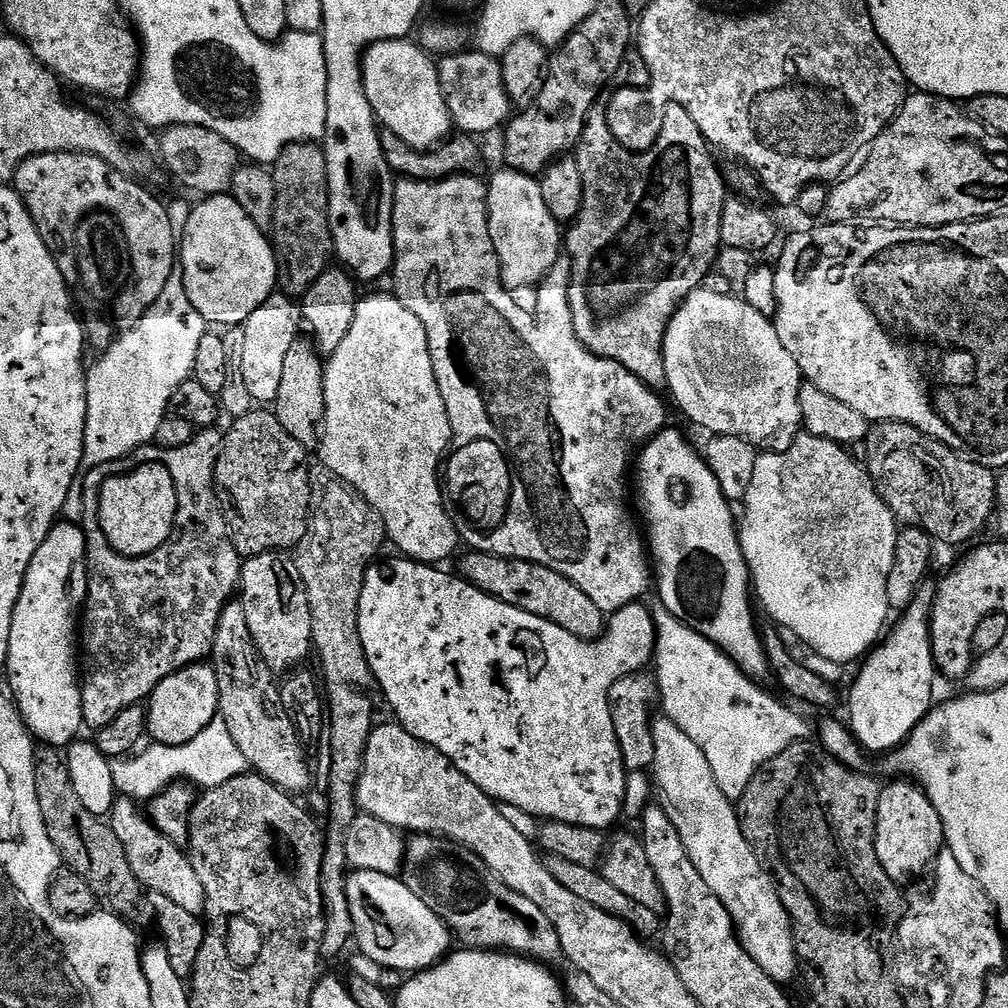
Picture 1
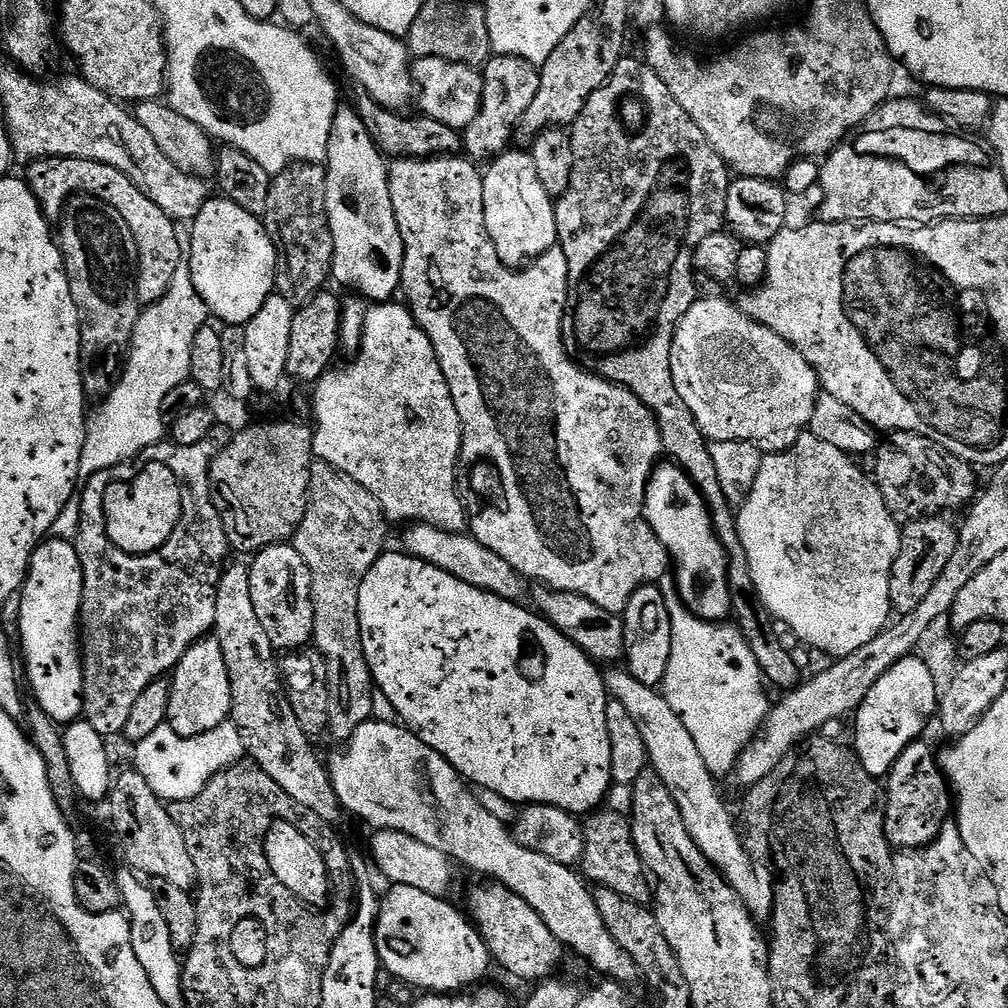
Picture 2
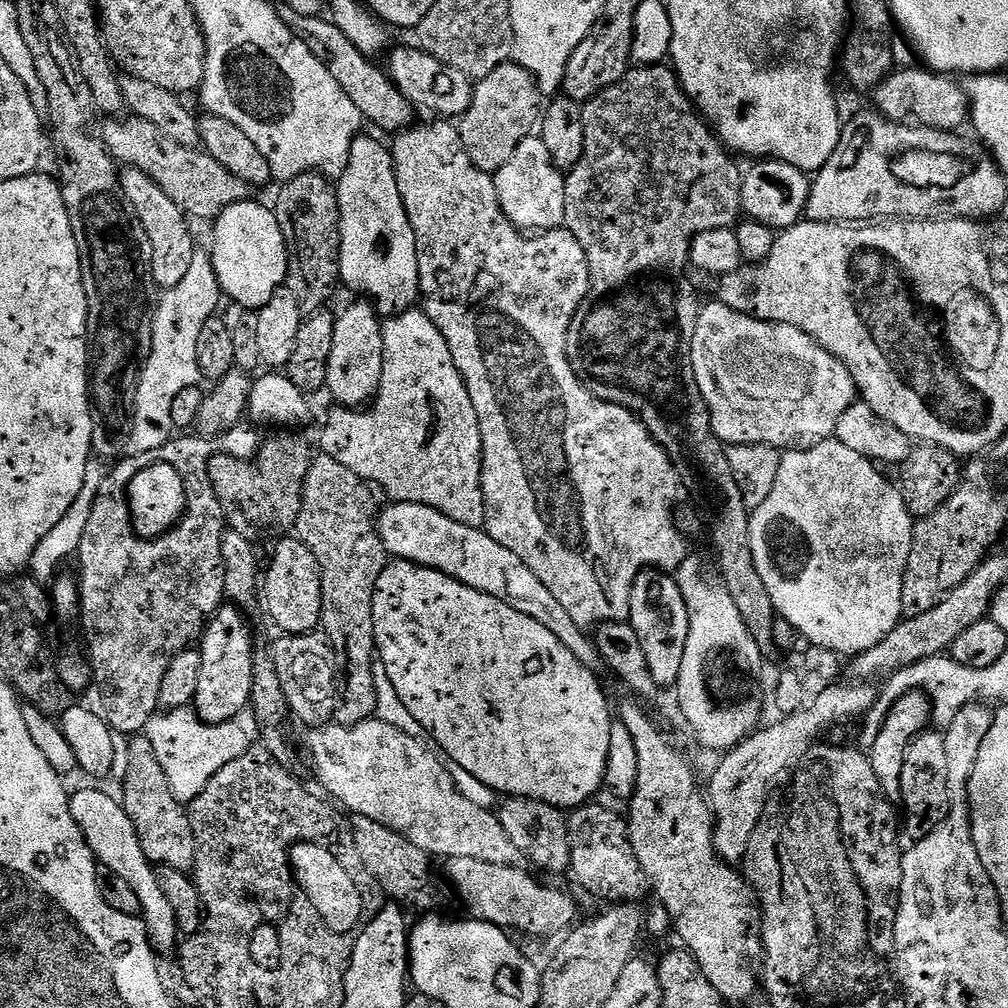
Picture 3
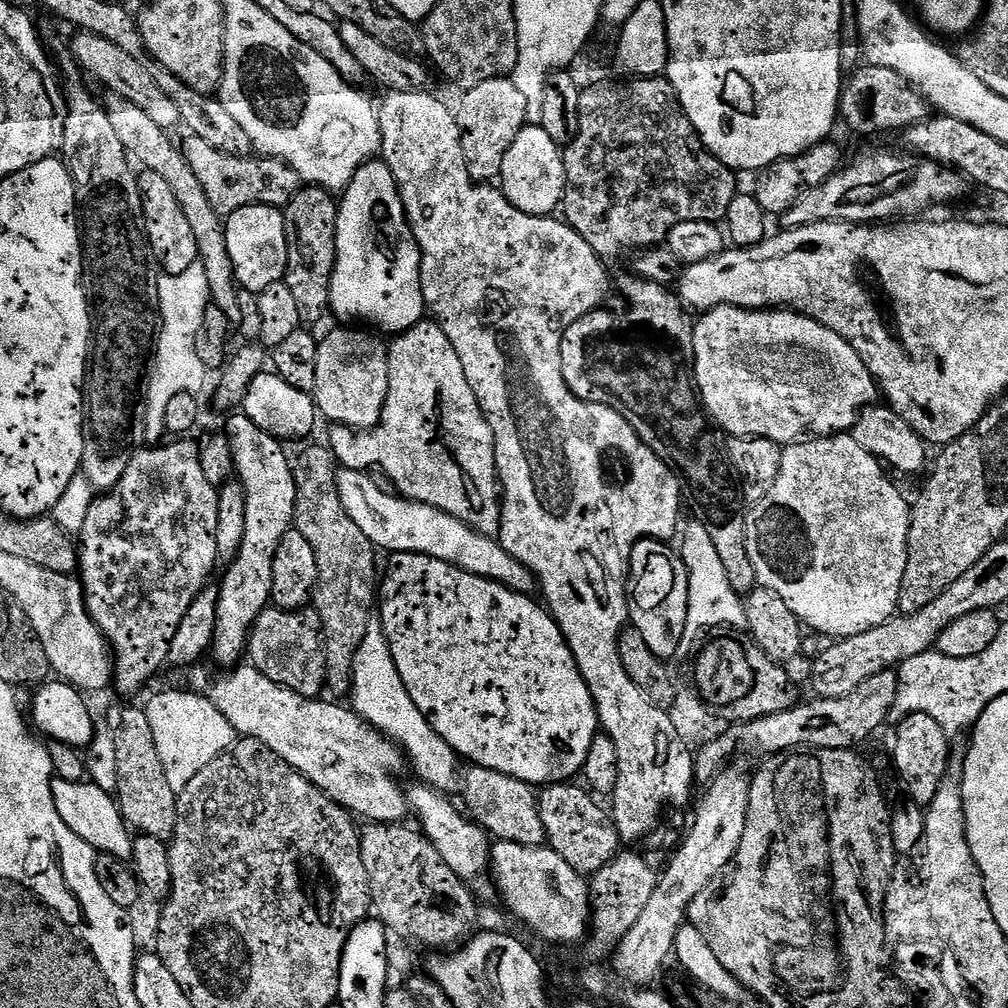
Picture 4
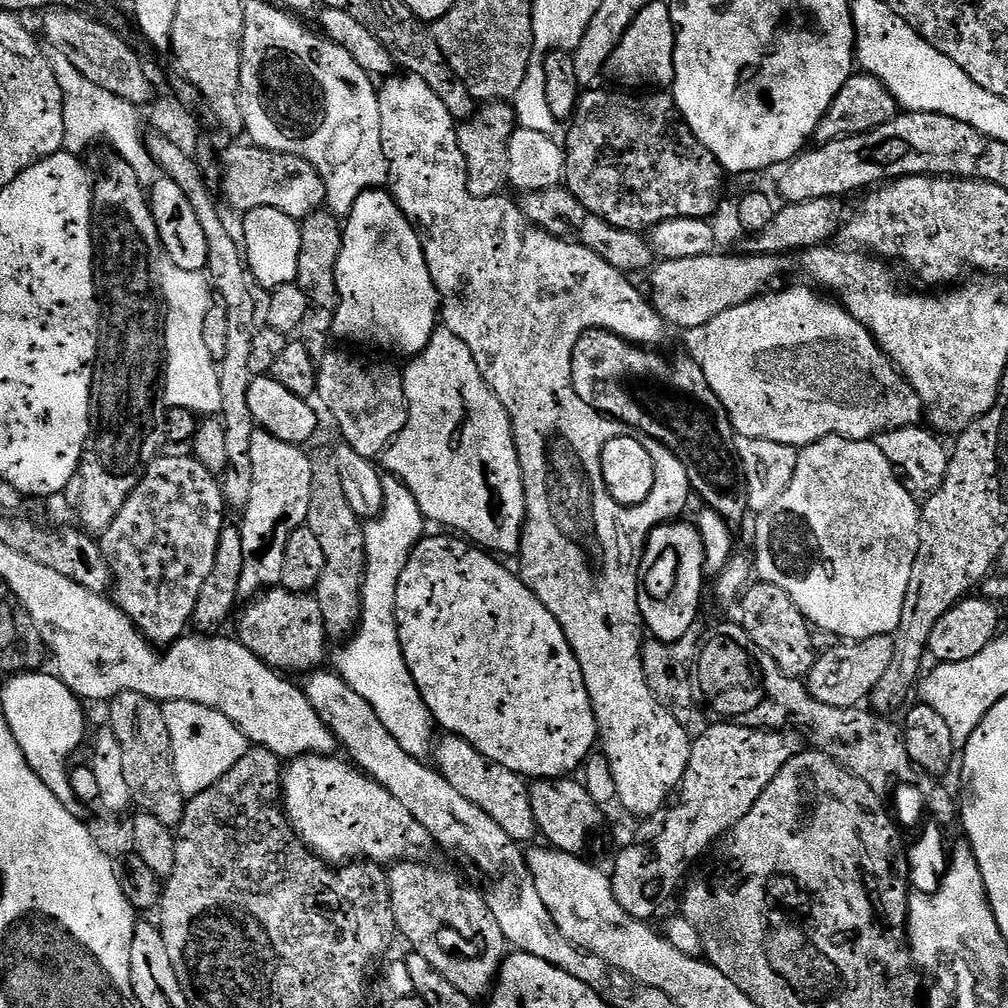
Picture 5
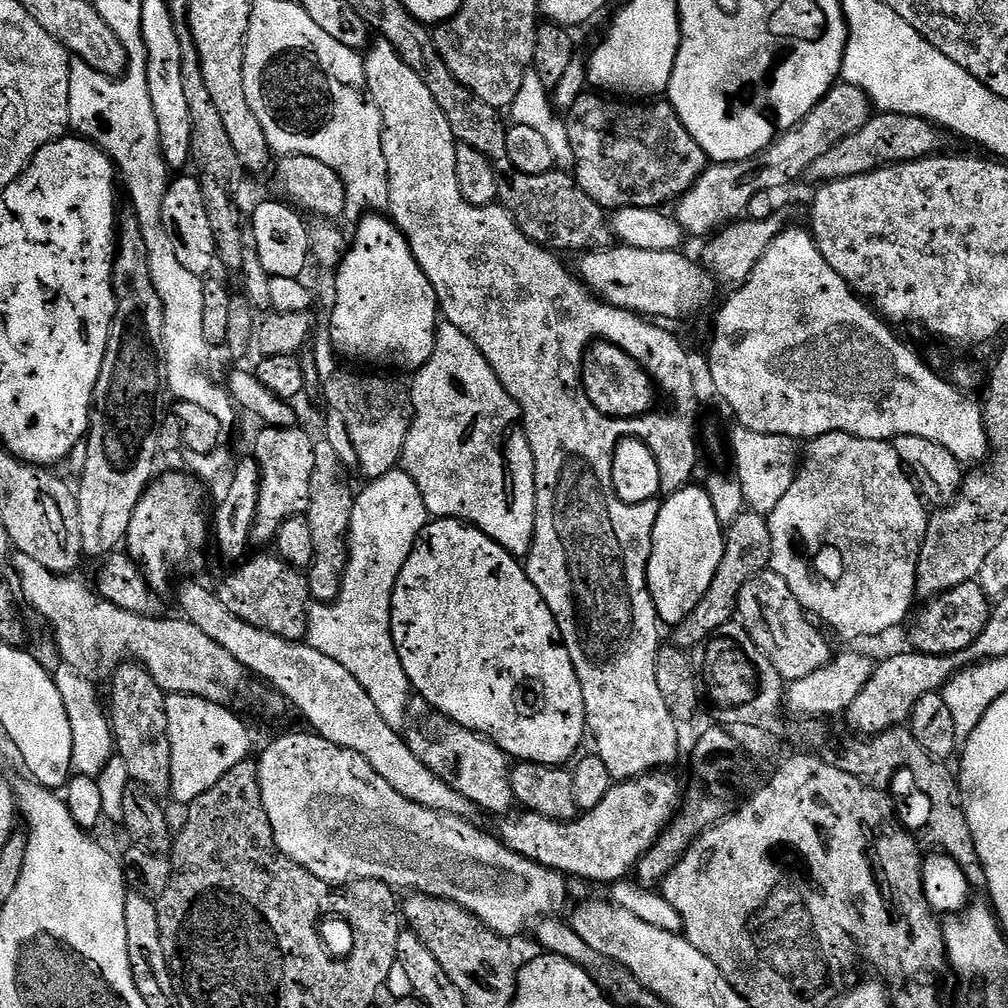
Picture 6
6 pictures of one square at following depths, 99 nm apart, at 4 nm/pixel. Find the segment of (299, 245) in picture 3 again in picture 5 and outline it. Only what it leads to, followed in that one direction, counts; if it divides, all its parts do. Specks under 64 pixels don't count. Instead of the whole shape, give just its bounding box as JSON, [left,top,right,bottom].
[294,210,344,354]

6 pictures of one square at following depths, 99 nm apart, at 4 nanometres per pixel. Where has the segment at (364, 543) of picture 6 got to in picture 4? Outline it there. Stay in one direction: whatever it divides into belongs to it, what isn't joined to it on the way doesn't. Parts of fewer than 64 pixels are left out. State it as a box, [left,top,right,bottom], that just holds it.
[350,626,462,794]

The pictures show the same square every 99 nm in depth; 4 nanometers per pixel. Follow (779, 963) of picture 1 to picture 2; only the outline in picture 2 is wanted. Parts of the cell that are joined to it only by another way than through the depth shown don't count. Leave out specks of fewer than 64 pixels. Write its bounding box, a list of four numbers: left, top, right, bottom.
[603,666,774,922]

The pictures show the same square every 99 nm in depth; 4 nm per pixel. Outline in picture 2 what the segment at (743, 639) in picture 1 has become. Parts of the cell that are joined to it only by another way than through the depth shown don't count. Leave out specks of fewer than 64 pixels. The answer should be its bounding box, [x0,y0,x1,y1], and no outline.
[644,462,732,622]

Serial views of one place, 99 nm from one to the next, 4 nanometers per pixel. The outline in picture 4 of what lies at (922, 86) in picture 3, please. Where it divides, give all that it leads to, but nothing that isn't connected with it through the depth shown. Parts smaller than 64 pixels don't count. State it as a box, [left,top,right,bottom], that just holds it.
[839,66,930,136]

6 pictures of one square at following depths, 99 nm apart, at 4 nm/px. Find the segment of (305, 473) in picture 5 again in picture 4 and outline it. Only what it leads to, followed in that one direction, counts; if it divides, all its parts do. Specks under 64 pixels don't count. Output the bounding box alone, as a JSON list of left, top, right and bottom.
[210,414,296,666]

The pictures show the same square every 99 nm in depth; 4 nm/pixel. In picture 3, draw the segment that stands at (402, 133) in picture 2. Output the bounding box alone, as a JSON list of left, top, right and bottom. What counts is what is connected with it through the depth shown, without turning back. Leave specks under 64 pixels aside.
[282,11,418,134]

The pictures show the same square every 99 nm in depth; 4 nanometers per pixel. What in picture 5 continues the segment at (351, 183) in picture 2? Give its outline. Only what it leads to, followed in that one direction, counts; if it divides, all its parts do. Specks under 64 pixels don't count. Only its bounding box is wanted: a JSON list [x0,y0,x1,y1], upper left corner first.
[331,187,440,358]

